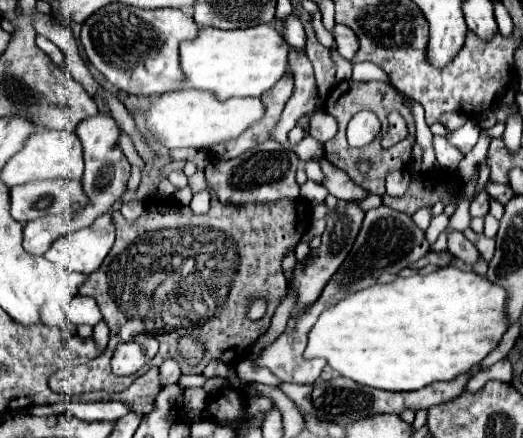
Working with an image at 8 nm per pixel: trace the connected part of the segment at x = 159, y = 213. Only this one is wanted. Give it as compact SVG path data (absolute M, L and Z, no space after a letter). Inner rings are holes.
M210 191L210 197L212 197L212 199L210 199L210 211L208 211L206 215L194 215L190 207L180 207L178 203L174 203L174 205L154 205L154 207L146 209L146 213L144 213L140 219L136 219L134 223L128 223L128 221L120 215L120 211L116 211L116 213L114 213L116 243L114 243L114 247L110 249L110 253L106 255L102 267L100 267L98 271L94 271L94 273L88 277L88 281L82 285L82 289L80 289L80 295L90 295L90 297L94 297L94 299L98 301L98 307L100 307L100 311L102 311L102 315L104 315L104 321L108 323L110 331L116 331L116 327L120 327L120 319L140 319L140 325L144 327L142 331L154 333L154 335L158 337L158 341L160 341L160 353L158 353L158 357L156 357L156 361L160 361L160 363L164 363L168 357L178 357L178 341L180 341L182 337L194 337L194 339L198 339L198 341L204 341L206 345L210 345L210 347L206 347L206 353L204 353L204 357L202 357L202 363L198 363L198 365L184 365L184 363L182 363L184 373L202 373L202 369L208 365L210 359L220 357L224 351L234 349L234 347L238 347L238 345L242 345L242 349L246 349L246 347L248 347L250 343L254 343L262 333L266 333L266 329L270 327L270 319L272 319L274 311L276 311L276 307L280 305L280 301L282 301L282 297L286 295L286 289L288 289L288 281L286 281L286 277L284 277L284 273L282 273L282 267L280 267L280 263L282 263L282 259L284 259L284 253L300 241L300 237L308 231L310 221L312 221L312 207L310 207L310 203L308 203L306 199L300 199L300 197L296 197L296 199L280 199L278 203L254 203L254 205L250 205L250 203L244 203L244 205L232 205L232 203L226 205L226 203L220 203L220 199L216 199L216 193L214 193L214 191ZM256 297L260 297L260 299L266 301L266 315L264 315L262 319L258 319L258 321L250 321L250 319L246 317L246 313L248 313L248 303L250 303L252 299L256 299Z

